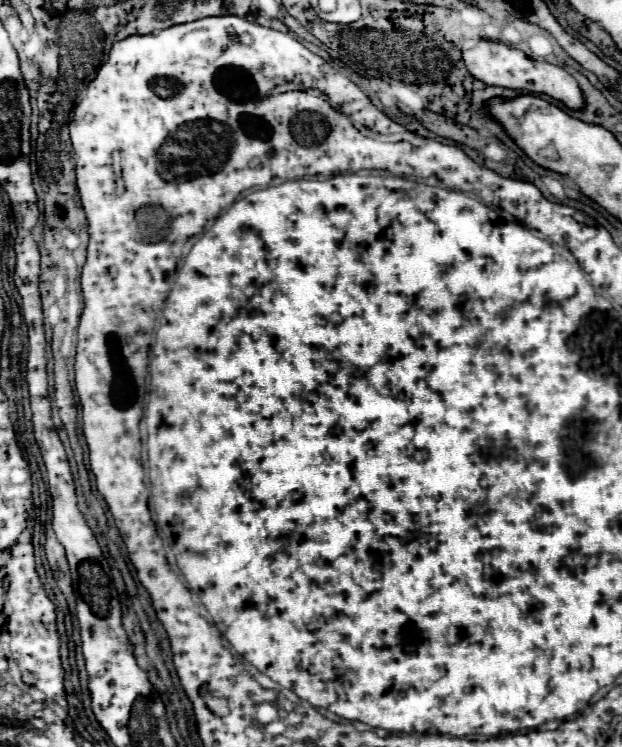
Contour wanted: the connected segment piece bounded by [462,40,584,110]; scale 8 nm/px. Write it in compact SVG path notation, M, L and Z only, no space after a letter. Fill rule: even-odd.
M482 40L470 50L462 50L462 58L464 58L468 72L474 78L478 78L490 86L504 86L504 88L514 88L514 90L522 90L522 92L530 90L534 94L544 92L544 94L564 102L572 110L580 110L584 106L584 96L582 96L576 80L564 68L554 66L544 60L532 60L518 48L510 48L502 42Z

